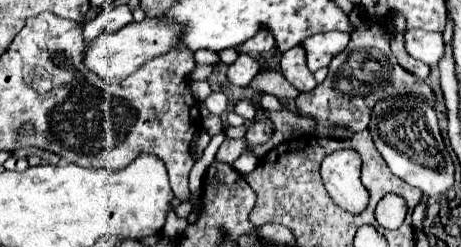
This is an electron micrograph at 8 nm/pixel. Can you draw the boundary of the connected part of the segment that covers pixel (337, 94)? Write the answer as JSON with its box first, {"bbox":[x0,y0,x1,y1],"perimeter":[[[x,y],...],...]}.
{"bbox":[295,24,437,136],"perimeter":[[[361,24],[351,34],[349,46],[331,60],[327,78],[317,84],[313,92],[301,92],[295,102],[299,114],[307,114],[317,120],[317,136],[331,136],[331,126],[349,126],[353,132],[367,130],[373,104],[387,96],[421,98],[431,106],[435,106],[437,102],[435,92],[419,78],[413,78],[413,74],[409,74],[397,62],[397,58],[393,58],[393,52],[389,48],[389,32],[385,28],[381,30],[381,26],[375,24]]]}

